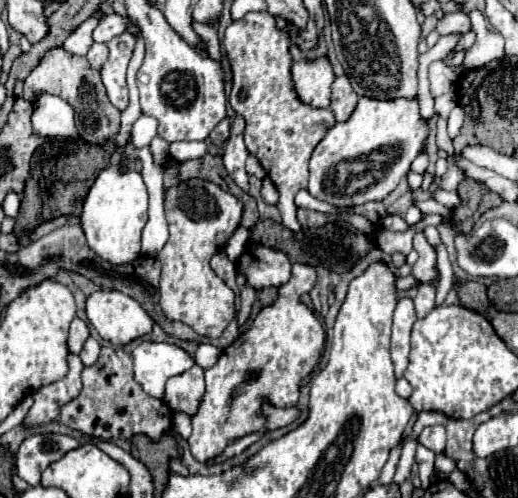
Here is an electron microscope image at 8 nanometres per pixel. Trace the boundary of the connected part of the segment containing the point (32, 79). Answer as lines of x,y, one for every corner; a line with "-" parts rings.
63,48
49,50
39,66
25,78
23,98
27,102
35,102
41,94
55,94
67,100
75,110
75,126
81,134
81,140
89,146
103,146
113,140
119,132
119,110
109,102
105,88
101,84
99,70
93,70
85,56
73,56

